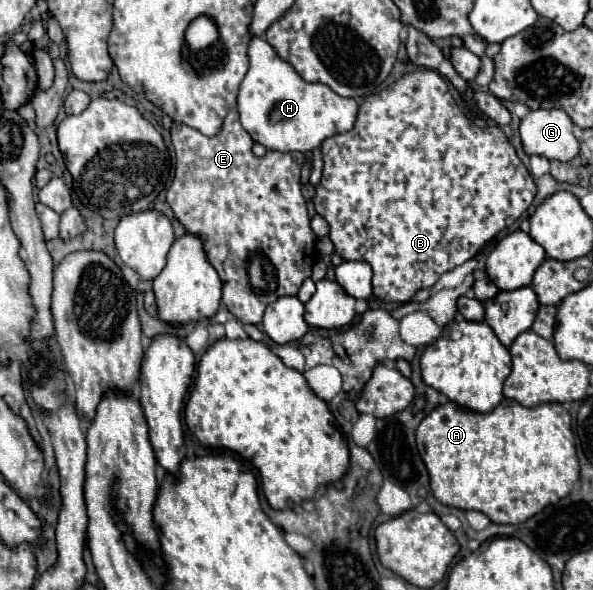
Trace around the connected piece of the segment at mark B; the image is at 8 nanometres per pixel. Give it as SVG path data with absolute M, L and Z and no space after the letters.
M434 70L408 72L400 80L396 80L392 86L384 88L378 94L368 96L360 104L358 120L356 120L354 128L344 134L336 134L336 136L328 138L322 144L322 154L324 154L324 172L322 172L320 184L316 186L316 196L314 196L316 212L320 216L326 216L326 222L330 224L330 240L334 242L336 252L342 256L342 260L364 260L372 266L374 296L380 300L386 300L386 302L408 302L418 290L432 288L444 272L454 270L456 266L474 258L476 252L486 242L490 242L500 230L504 230L516 218L520 218L520 214L534 202L534 194L536 194L536 184L534 184L530 172L526 170L522 160L516 156L516 150L510 144L510 140L504 136L504 132L498 126L478 128L476 124L472 124L470 118L456 104L444 78Z

